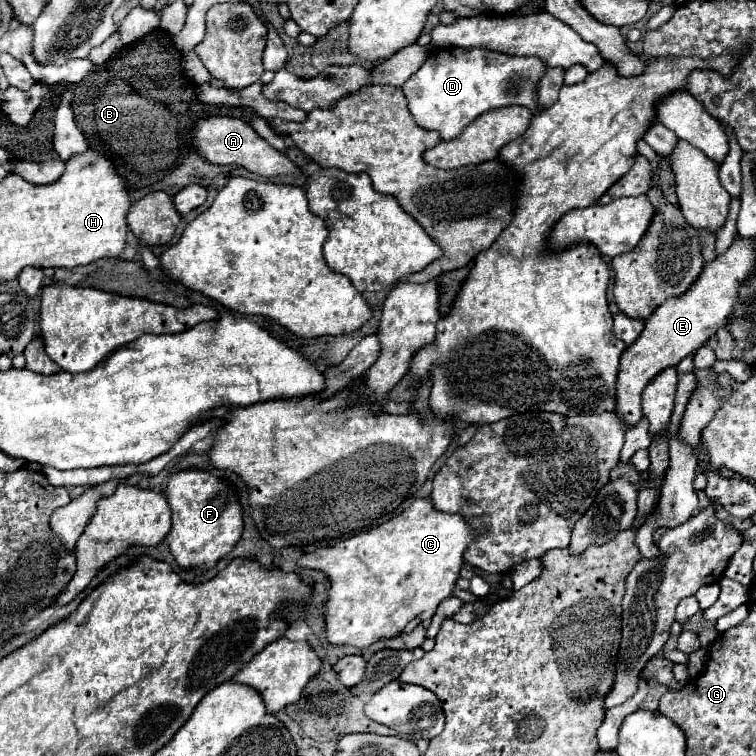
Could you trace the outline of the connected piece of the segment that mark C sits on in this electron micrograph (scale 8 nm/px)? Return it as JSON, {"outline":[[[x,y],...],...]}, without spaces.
{"outline":[[[416,499],[404,513],[392,517],[390,521],[378,525],[376,529],[358,533],[354,537],[342,539],[332,547],[320,547],[312,553],[306,553],[298,559],[298,567],[308,567],[322,571],[328,581],[328,599],[324,603],[324,621],[326,621],[326,639],[330,645],[352,645],[352,647],[370,647],[380,639],[390,639],[400,633],[410,633],[418,623],[432,619],[436,607],[442,599],[452,595],[456,579],[460,577],[462,553],[468,543],[476,537],[476,531],[468,527],[468,521],[462,515],[438,513],[430,499]]]}

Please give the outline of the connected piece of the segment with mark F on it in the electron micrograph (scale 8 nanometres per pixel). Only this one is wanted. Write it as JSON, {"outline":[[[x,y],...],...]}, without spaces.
{"outline":[[[180,471],[168,479],[166,501],[172,511],[172,529],[166,537],[170,553],[182,569],[206,571],[226,557],[242,535],[242,507],[234,487],[208,471]]]}

